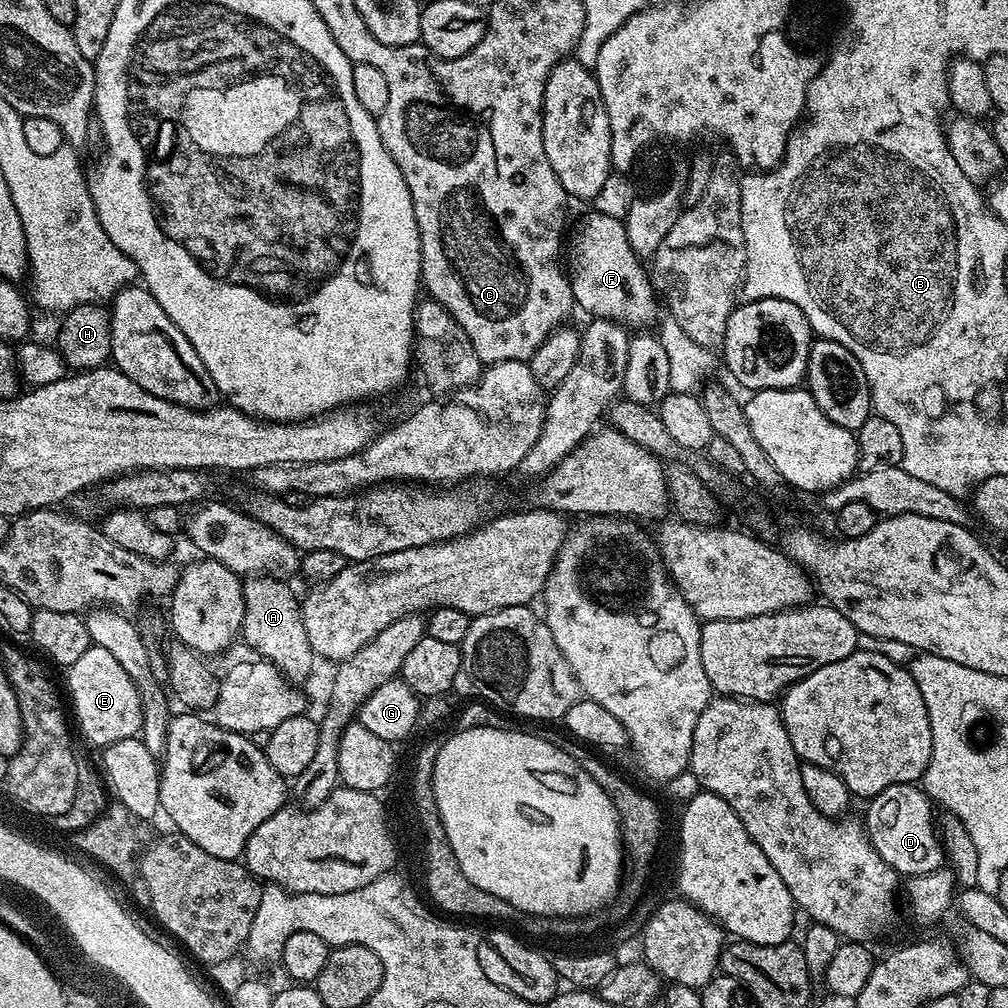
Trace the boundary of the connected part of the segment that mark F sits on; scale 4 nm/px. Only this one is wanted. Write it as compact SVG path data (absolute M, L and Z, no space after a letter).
M595 210L589 212L589 216L584 216L577 222L572 237L570 237L570 232L566 240L566 268L570 273L573 301L579 307L581 304L589 312L589 317L617 321L628 330L647 329L652 326L648 324L652 324L656 320L658 293L652 285L645 266L643 268L640 265L643 264L641 257L637 256L630 246L627 230L624 228L624 220L610 218L610 214L602 214Z

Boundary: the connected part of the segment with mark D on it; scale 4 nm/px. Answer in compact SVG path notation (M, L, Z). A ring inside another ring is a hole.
M911 784L886 786L867 801L862 827L867 832L878 858L901 877L930 874L945 863L944 847L938 831L937 817L932 817L934 801L923 787Z

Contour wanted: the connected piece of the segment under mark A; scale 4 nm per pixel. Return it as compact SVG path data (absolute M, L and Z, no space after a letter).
M252 574L243 581L244 627L242 640L253 648L257 657L271 662L278 671L296 676L312 672L314 653L304 625L301 601L292 593L291 583L271 574Z

